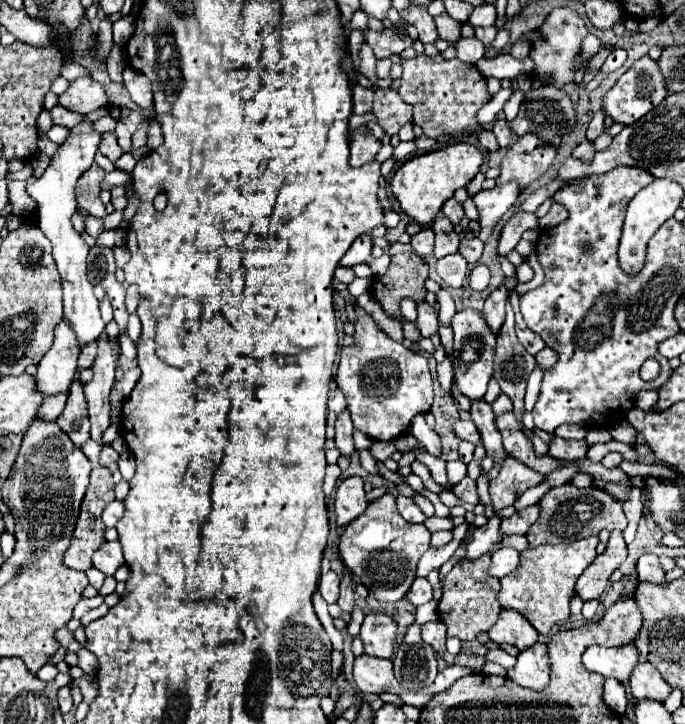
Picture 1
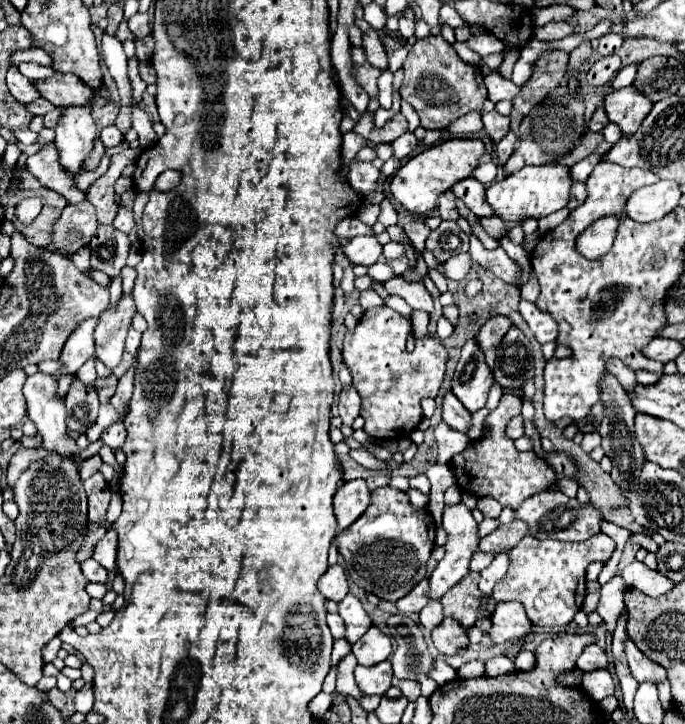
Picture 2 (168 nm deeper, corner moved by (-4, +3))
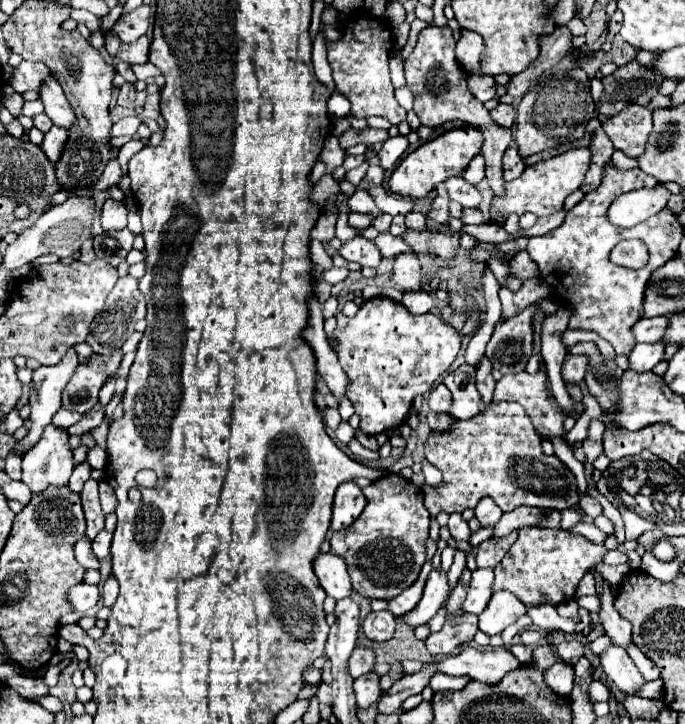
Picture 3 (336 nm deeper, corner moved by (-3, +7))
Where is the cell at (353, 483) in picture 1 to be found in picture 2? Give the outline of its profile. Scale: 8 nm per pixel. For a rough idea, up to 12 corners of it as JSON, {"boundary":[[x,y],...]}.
{"boundary":[[364,479],[346,481],[334,495],[338,529],[370,505]]}

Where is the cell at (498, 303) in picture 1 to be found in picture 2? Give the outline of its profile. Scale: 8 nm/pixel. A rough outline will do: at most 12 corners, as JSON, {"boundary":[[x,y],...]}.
{"boundary":[[502,315],[482,325],[478,347],[484,351],[490,369],[496,349],[512,321]]}

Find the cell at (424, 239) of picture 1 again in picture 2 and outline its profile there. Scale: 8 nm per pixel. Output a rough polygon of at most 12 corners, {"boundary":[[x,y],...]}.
{"boundary":[[422,221],[406,223],[404,233],[418,251],[424,251],[424,241],[430,227]]}

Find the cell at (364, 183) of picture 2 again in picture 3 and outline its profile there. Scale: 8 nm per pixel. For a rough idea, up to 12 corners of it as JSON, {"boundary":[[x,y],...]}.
{"boundary":[[381,185],[367,187],[375,205],[389,215],[409,213],[413,201],[387,193]]}

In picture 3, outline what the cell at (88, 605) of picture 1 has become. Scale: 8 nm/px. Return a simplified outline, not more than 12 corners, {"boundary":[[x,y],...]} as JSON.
{"boundary":[[79,583],[69,591],[75,611],[87,613],[99,601],[95,585]]}

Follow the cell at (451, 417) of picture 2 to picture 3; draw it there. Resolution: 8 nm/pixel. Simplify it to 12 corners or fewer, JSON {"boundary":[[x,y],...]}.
{"boundary":[[443,383],[431,391],[431,411],[447,413],[453,405]]}

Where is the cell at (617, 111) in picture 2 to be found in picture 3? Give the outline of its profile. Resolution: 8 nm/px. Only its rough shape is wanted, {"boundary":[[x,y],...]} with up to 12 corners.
{"boundary":[[637,103],[613,115],[603,129],[629,157],[641,155],[651,111]]}

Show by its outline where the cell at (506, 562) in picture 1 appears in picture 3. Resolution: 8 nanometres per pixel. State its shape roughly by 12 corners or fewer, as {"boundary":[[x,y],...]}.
{"boundary":[[475,569],[465,613],[485,611],[495,579],[493,569]]}

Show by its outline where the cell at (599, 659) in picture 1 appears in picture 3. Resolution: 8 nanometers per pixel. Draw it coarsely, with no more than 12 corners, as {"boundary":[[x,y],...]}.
{"boundary":[[581,641],[557,645],[561,661],[575,665],[585,655]]}

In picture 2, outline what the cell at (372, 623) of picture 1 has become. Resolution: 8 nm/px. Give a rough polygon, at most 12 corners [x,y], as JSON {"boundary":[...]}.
{"boundary":[[370,627],[352,653],[372,667],[392,655],[392,643]]}

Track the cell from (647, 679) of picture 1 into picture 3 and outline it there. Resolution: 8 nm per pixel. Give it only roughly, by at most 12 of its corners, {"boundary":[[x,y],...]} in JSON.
{"boundary":[[607,583],[599,617],[613,643],[631,645],[631,625],[613,607]]}

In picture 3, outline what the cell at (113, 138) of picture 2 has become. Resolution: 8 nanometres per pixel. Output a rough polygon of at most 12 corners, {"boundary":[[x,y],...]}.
{"boundary":[[127,117],[111,127],[111,145],[135,135],[139,117]]}

